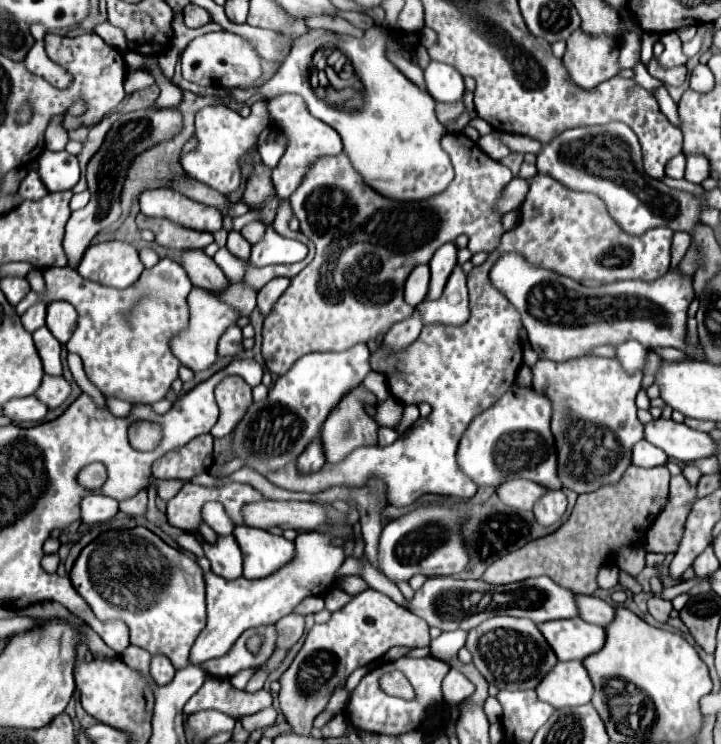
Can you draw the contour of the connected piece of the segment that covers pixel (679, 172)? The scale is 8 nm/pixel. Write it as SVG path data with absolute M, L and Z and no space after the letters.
M677 154L675 158L671 158L665 166L665 174L671 178L683 178L685 174L685 154Z

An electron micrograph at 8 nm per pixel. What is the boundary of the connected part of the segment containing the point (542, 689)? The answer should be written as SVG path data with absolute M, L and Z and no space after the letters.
M559 662L537 686L537 696L553 708L583 706L593 698L593 682L583 662Z

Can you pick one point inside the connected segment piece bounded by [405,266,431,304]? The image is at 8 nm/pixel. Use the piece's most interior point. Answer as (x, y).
(420, 287)

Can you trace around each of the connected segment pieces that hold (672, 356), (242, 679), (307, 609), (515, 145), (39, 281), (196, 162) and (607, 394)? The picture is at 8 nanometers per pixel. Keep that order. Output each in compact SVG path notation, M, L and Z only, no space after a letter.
M653 348L653 352L657 352L663 360L685 360L685 352L675 350L675 348Z
M249 668L249 670L241 670L241 672L237 672L237 674L231 676L229 680L231 680L231 684L233 684L237 690L245 690L245 686L247 686L247 682L251 680L253 674L255 674L255 670Z
M309 596L309 598L305 598L305 600L299 604L299 608L293 610L293 612L301 614L301 616L307 616L307 614L315 614L315 612L319 612L319 610L323 610L323 598L321 598L321 596Z
M499 134L499 140L509 146L513 152L533 152L537 154L541 150L541 142L539 140L533 140L533 138L527 138L527 136L519 136L519 134Z
M33 270L33 272L29 272L27 274L27 280L29 280L29 284L31 284L31 290L35 290L35 292L45 292L45 280L43 280L43 276L41 276L41 272L39 270Z
M265 100L255 102L251 106L251 114L247 118L239 116L235 110L221 104L221 120L219 122L221 122L221 126L217 130L201 130L201 134L197 136L199 138L199 148L195 152L181 154L181 164L183 164L183 170L191 178L195 178L199 182L205 182L207 186L215 188L221 194L231 194L241 184L241 172L237 168L239 156L245 150L253 148L257 144L257 136L269 126L267 102Z
M583 356L569 362L539 360L531 370L533 388L553 402L551 430L557 444L563 488L583 494L617 482L631 464L631 446L645 436L645 426L639 422L635 408L641 374L629 376L617 360L597 356Z

